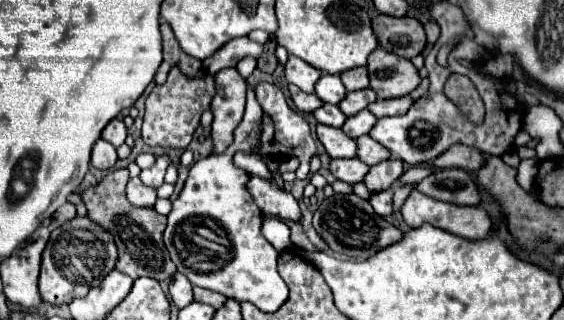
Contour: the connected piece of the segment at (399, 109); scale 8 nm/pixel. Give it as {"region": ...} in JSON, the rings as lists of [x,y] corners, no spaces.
{"region":[[[406,95],[406,97],[400,97],[400,99],[378,99],[374,103],[368,105],[368,111],[372,111],[376,117],[388,117],[388,115],[404,115],[410,105],[414,101]]]}

